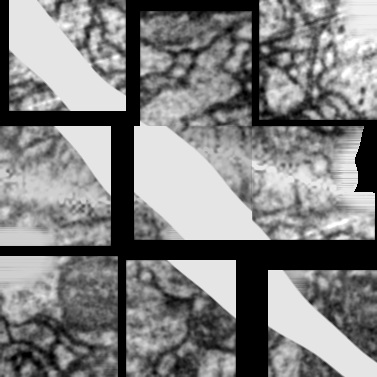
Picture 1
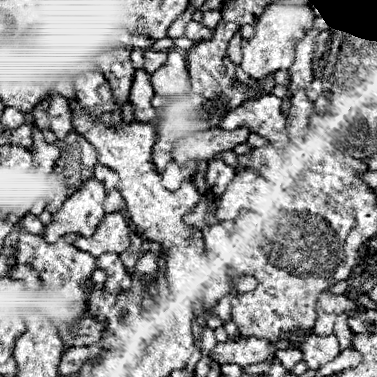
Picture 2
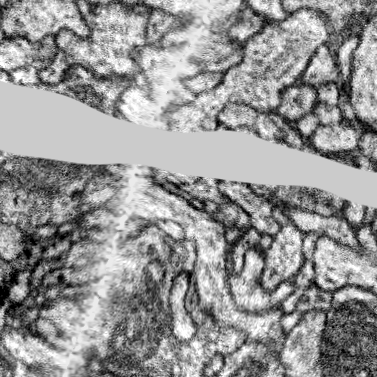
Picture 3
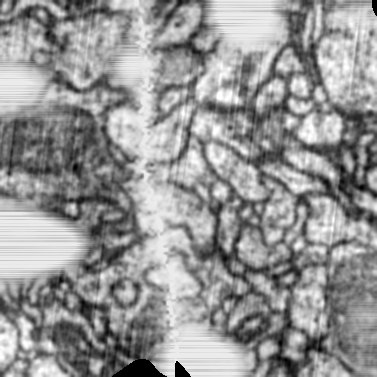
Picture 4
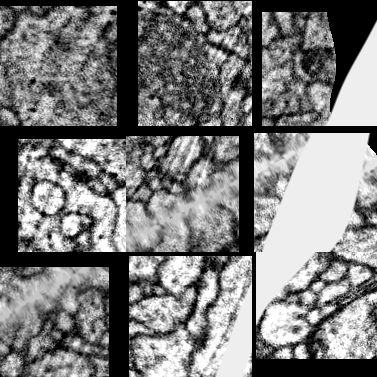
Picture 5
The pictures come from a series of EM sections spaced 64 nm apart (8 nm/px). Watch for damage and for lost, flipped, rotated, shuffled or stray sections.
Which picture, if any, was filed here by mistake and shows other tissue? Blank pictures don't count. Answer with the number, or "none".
none

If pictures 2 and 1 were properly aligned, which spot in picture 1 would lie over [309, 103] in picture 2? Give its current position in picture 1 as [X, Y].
[298, 229]

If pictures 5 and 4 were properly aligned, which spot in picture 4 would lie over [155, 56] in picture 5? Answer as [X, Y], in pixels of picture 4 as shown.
[28, 155]

